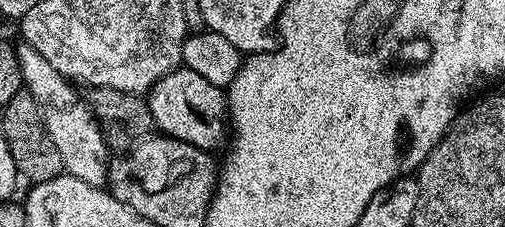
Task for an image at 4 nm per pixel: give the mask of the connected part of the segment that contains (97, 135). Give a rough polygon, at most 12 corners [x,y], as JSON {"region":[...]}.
{"region":[[25,41],[16,50],[63,172],[108,183],[107,136],[79,88]]}

